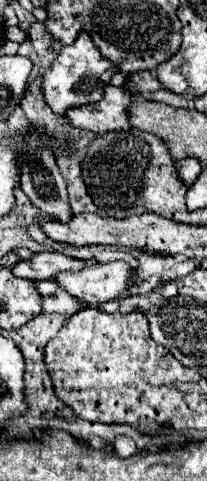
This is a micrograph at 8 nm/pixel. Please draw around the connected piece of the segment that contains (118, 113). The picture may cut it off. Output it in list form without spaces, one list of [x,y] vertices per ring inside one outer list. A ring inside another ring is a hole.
[[[106,86],[104,98],[94,104],[66,110],[66,118],[74,128],[104,134],[110,130],[130,130],[126,108],[130,106],[132,94],[126,88]]]

